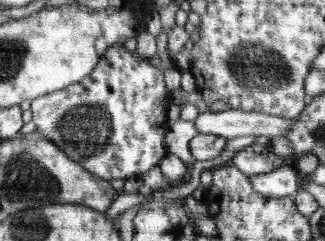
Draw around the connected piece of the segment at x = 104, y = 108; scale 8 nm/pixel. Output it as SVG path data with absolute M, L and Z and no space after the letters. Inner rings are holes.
M113 44L106 49L101 63L97 63L87 77L31 102L36 130L98 178L109 182L111 179L141 177L152 167L160 165L160 161L169 153L163 138L169 129L166 111L171 104L171 92L167 89L162 70L161 67L153 67L149 58L139 55L138 50L130 51L123 44Z

